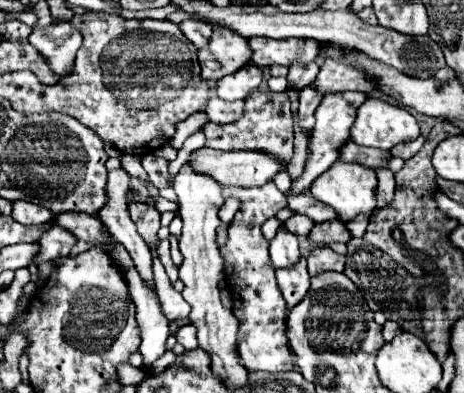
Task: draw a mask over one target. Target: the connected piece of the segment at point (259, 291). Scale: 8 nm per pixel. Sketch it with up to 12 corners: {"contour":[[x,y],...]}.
{"contour":[[273,182],[223,188],[241,208],[221,248],[249,372],[293,370],[285,300],[261,224],[287,206]]}

